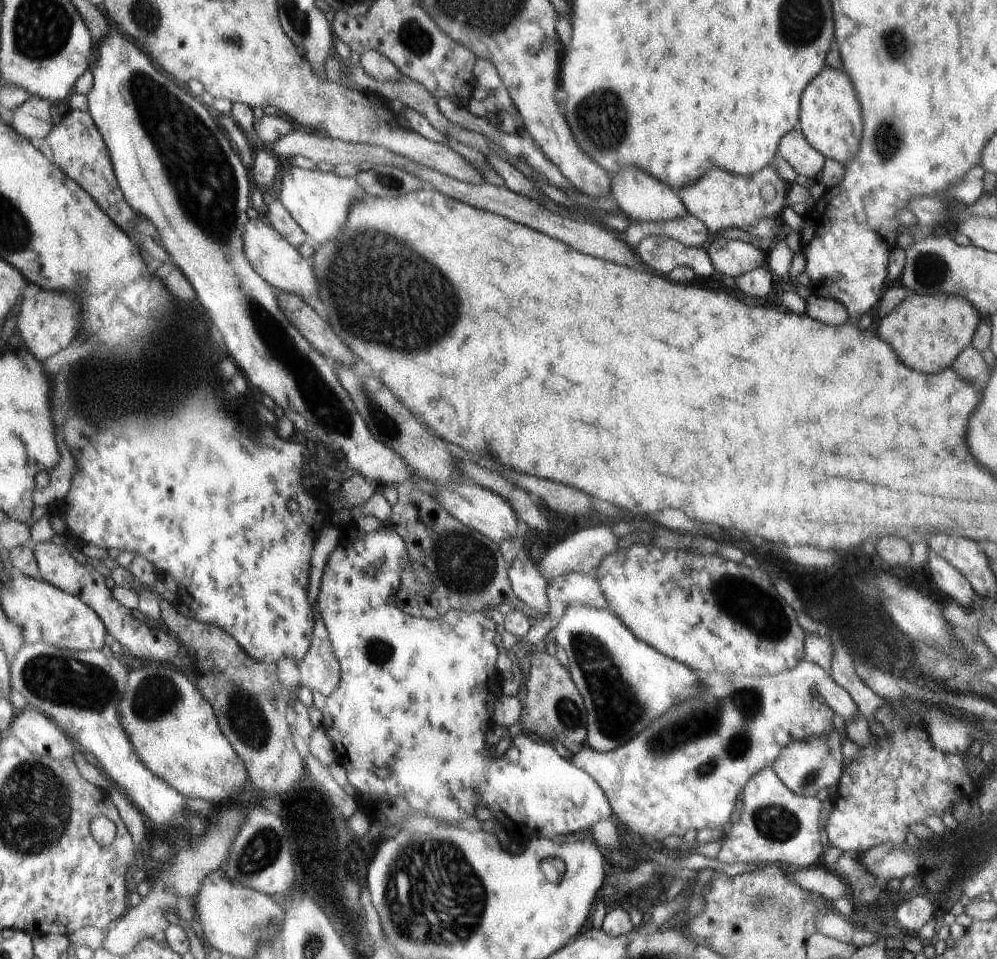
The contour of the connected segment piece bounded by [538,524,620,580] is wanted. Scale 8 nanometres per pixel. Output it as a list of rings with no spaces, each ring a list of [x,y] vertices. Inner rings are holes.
[[[594,526],[594,528],[581,529],[580,531],[570,534],[568,538],[551,548],[541,562],[538,564],[539,571],[546,580],[552,577],[562,576],[564,573],[596,573],[600,561],[609,554],[619,549],[618,540],[620,538],[614,533],[612,526]]]

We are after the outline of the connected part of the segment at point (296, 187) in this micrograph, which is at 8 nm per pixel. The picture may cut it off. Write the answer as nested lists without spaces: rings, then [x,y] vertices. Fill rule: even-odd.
[[[294,164],[290,166],[279,176],[282,185],[278,194],[279,201],[304,230],[310,242],[324,244],[334,239],[346,222],[349,206],[368,194],[361,189],[354,177],[344,178],[332,171],[310,171]]]

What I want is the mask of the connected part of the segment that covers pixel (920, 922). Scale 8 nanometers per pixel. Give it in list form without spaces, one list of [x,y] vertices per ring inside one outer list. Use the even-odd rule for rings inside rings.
[[[926,893],[912,894],[911,900],[898,905],[895,910],[898,922],[908,932],[919,932],[919,930],[933,916],[931,897]]]

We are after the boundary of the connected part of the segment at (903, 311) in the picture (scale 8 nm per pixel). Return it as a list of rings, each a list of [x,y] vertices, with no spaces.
[[[909,291],[900,306],[896,305],[884,322],[880,320],[878,336],[890,344],[898,360],[902,360],[908,368],[922,374],[938,374],[940,370],[950,368],[954,358],[971,346],[979,322],[979,312],[961,297],[921,295]]]

